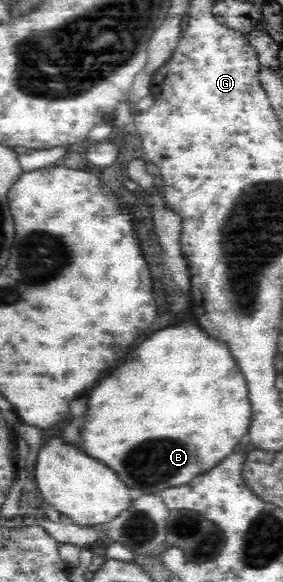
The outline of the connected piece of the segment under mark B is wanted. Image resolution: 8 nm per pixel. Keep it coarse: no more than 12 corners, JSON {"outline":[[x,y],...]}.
{"outline":[[192,317],[90,393],[82,450],[160,494],[249,431],[246,378]]}

